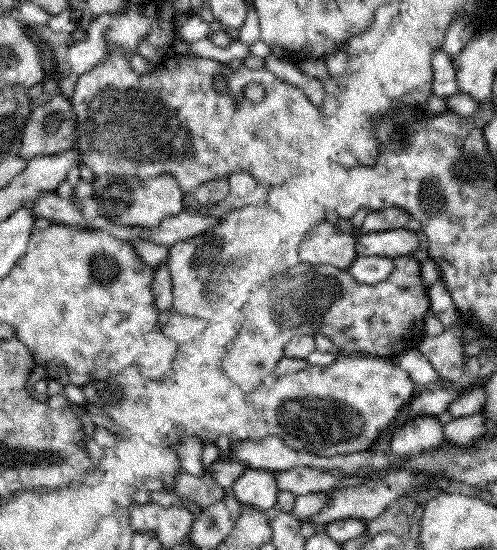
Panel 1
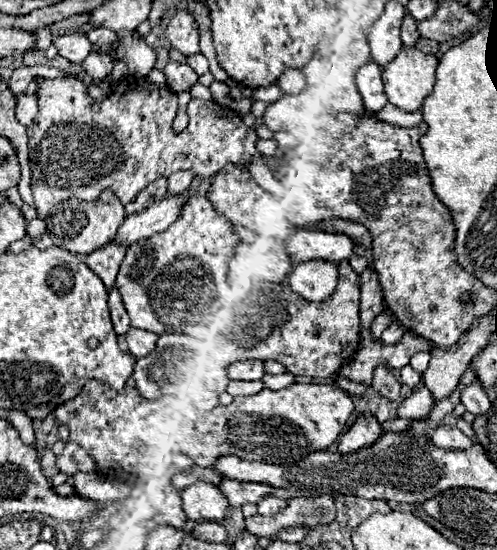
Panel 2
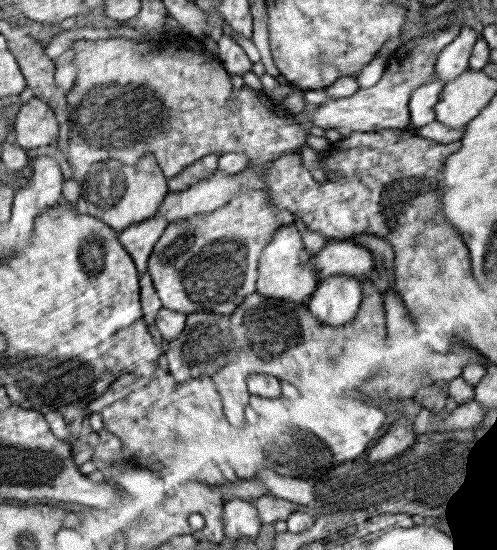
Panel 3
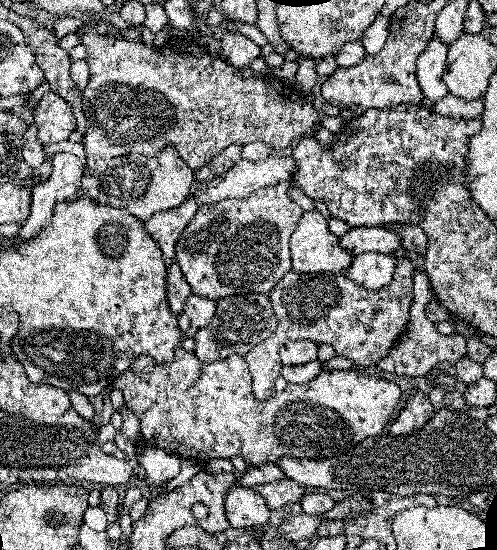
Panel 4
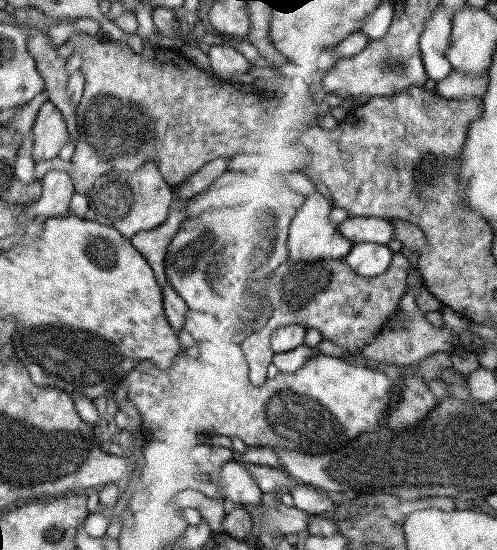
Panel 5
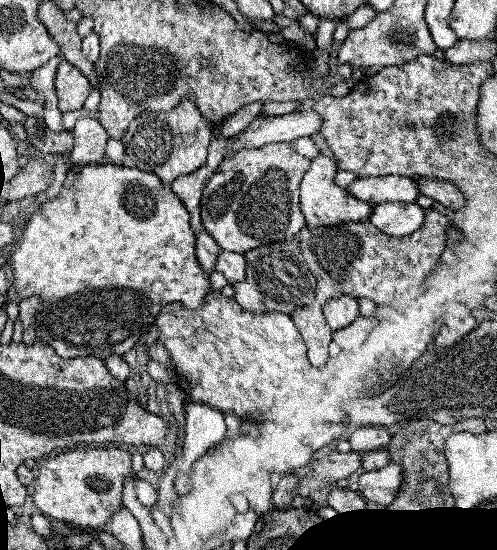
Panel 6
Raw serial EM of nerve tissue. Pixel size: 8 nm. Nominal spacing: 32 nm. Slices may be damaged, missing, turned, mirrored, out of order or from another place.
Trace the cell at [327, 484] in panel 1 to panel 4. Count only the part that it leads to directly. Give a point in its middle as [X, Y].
[277, 494]

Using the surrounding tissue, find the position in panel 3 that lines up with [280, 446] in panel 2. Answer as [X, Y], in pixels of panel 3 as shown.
[307, 460]

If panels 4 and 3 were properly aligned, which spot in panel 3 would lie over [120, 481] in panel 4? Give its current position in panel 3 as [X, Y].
[98, 503]

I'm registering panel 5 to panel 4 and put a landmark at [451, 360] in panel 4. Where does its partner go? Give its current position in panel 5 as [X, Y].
[445, 350]

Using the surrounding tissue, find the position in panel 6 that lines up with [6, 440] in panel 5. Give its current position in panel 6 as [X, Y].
[36, 402]

